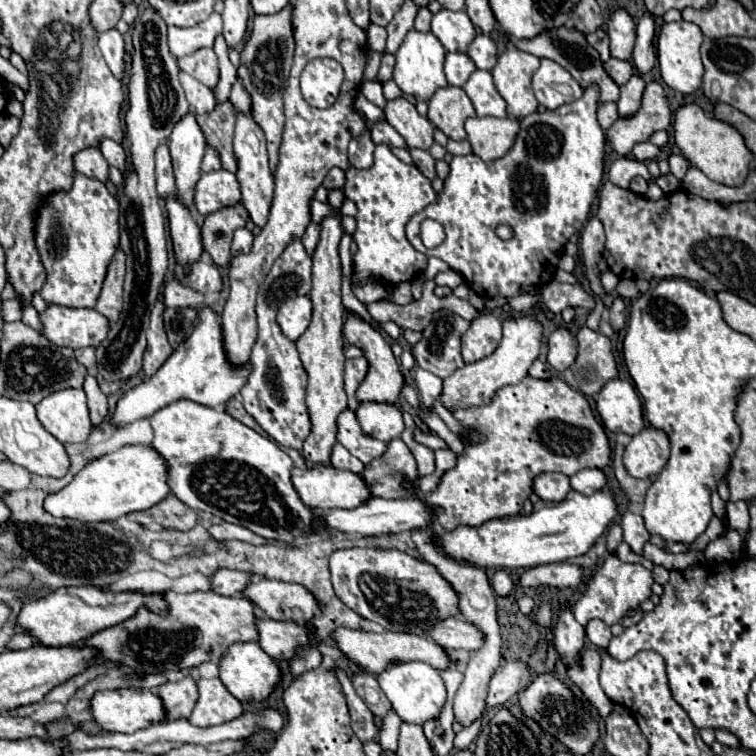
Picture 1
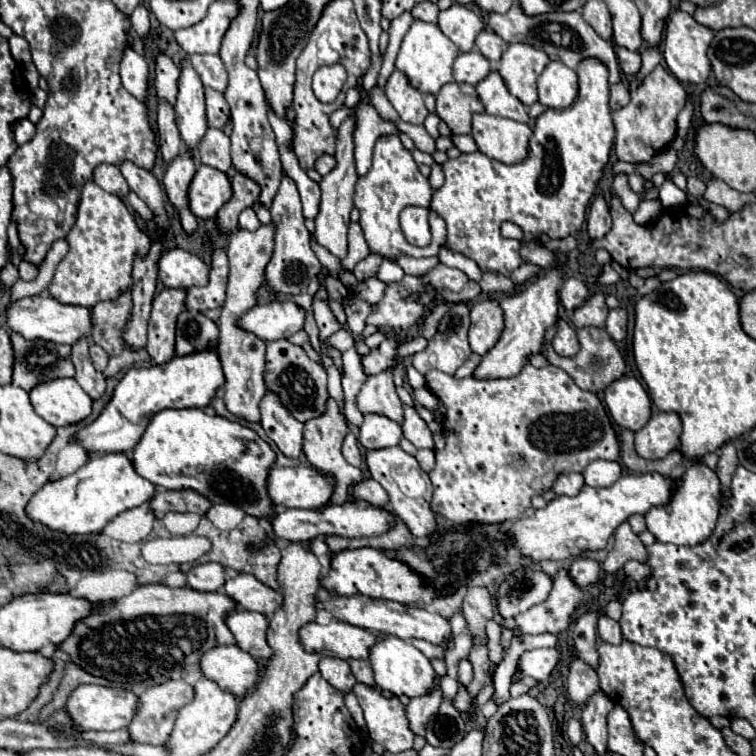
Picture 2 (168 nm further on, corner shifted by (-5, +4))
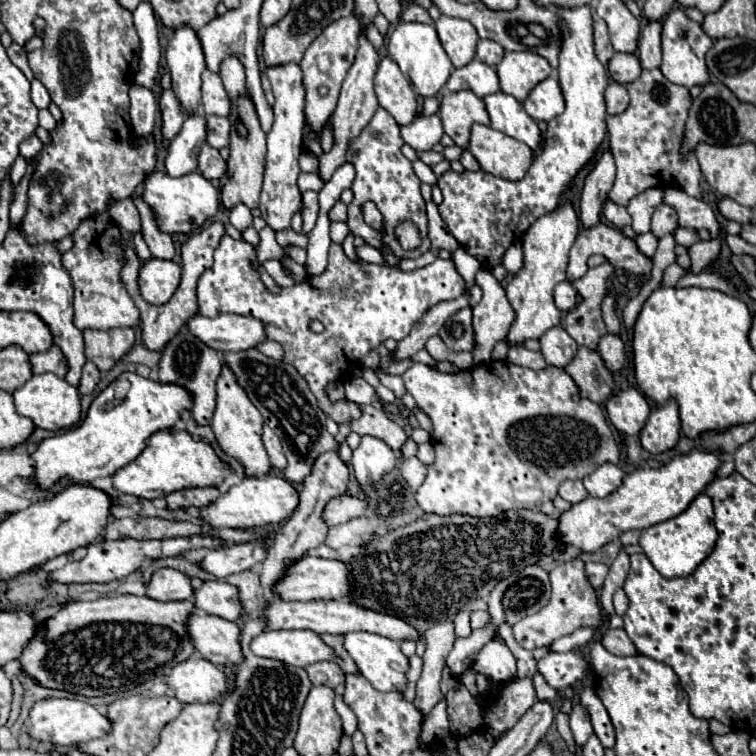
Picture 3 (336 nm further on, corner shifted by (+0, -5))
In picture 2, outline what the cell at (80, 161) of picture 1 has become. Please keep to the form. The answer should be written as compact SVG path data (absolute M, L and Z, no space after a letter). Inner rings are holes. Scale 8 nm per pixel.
M98 165L94 171L94 183L100 185L104 191L120 197L120 199L126 199L128 191L130 191L120 169L114 165Z

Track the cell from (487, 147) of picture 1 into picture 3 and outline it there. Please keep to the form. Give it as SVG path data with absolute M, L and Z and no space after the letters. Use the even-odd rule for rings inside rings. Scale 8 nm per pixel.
M473 124L469 150L485 172L505 180L521 180L535 156L525 142L483 124Z

